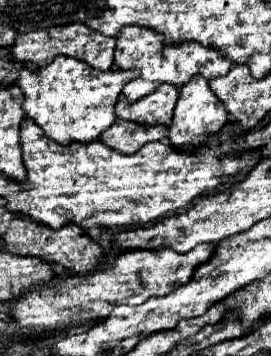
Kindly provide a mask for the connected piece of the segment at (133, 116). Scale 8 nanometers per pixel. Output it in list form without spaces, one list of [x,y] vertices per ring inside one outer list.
[[[162,84],[156,92],[136,102],[128,102],[124,96],[120,96],[116,104],[116,116],[136,124],[170,126],[174,106],[178,102],[178,94],[180,94],[178,88],[174,88],[172,84]]]

